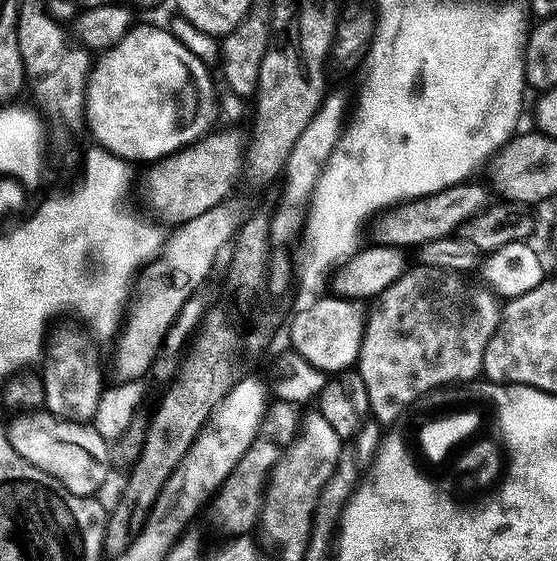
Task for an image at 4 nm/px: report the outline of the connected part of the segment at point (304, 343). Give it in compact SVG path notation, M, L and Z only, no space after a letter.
M336 294L325 296L314 304L309 304L293 320L289 328L292 351L298 352L311 366L326 374L340 374L352 369L361 357L361 347L365 338L367 308L364 303Z

